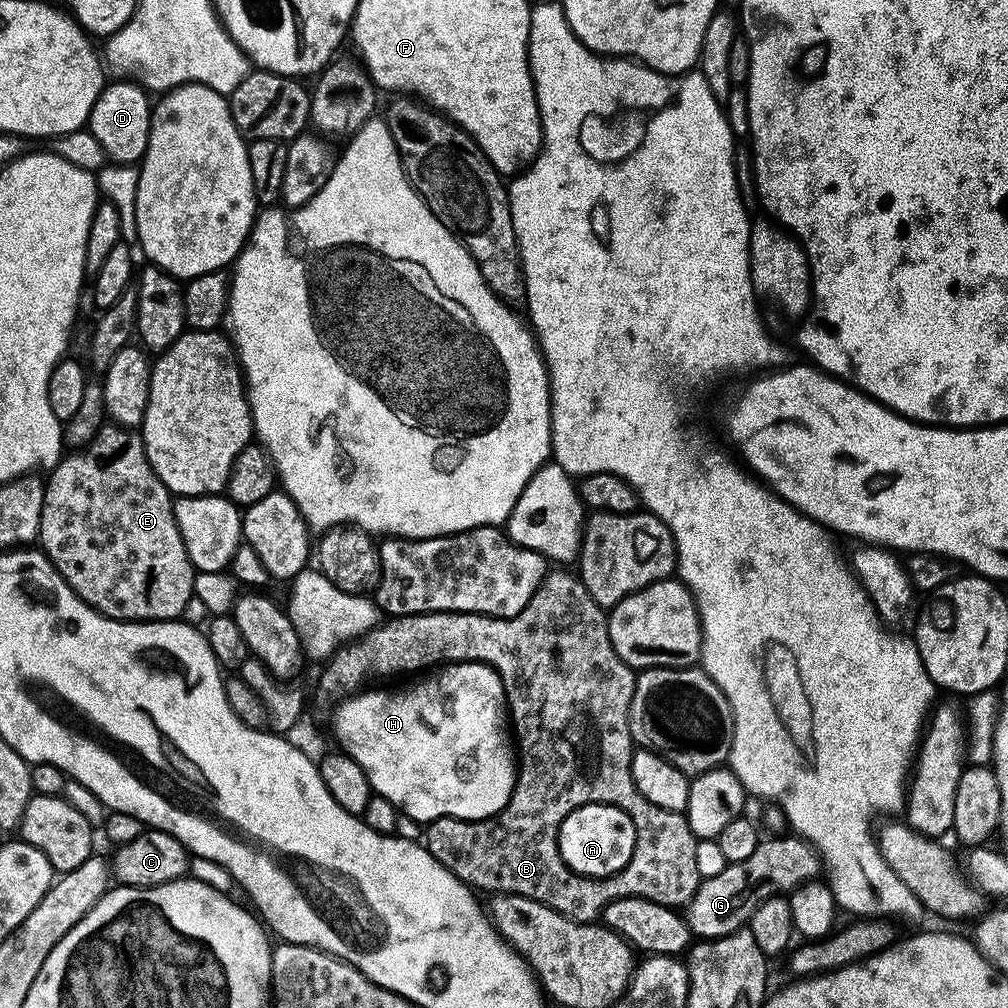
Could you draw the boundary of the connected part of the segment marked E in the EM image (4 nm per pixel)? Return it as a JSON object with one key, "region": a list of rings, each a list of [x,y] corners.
{"region":[[[105,426],[92,440],[87,451],[80,450],[68,454],[61,459],[59,466],[51,469],[44,486],[44,505],[42,506],[42,522],[40,523],[39,547],[45,556],[62,574],[62,578],[74,590],[74,594],[82,602],[86,602],[95,612],[100,612],[108,620],[127,620],[129,624],[155,624],[162,620],[180,620],[183,612],[194,604],[195,584],[198,571],[191,564],[182,534],[179,532],[175,518],[174,497],[168,487],[158,478],[158,474],[150,466],[143,435],[123,427]]]}

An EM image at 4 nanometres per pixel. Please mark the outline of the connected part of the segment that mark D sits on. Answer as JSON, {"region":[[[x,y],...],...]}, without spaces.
{"region":[[[139,83],[112,84],[105,87],[98,98],[87,127],[98,138],[98,146],[108,156],[113,165],[130,164],[140,166],[150,146],[153,101],[148,101],[149,93]]]}

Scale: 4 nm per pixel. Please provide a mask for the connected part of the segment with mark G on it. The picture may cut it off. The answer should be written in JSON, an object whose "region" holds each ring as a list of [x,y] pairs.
{"region":[[[797,836],[765,839],[761,841],[753,857],[746,862],[729,864],[720,876],[707,877],[703,881],[686,908],[685,921],[693,937],[706,942],[720,940],[743,931],[751,923],[753,914],[766,901],[775,896],[791,895],[802,884],[819,879],[821,874],[822,861],[819,853],[807,841]]]}

